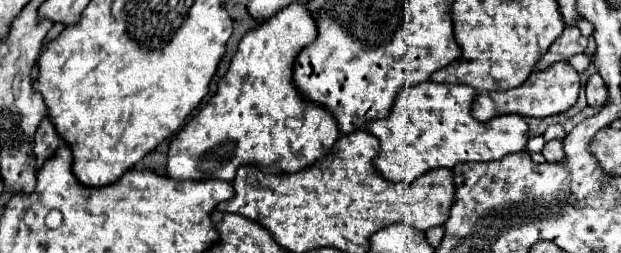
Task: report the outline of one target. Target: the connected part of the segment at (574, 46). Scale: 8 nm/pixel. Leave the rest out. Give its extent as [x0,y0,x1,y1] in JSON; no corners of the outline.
[537,25,587,71]

